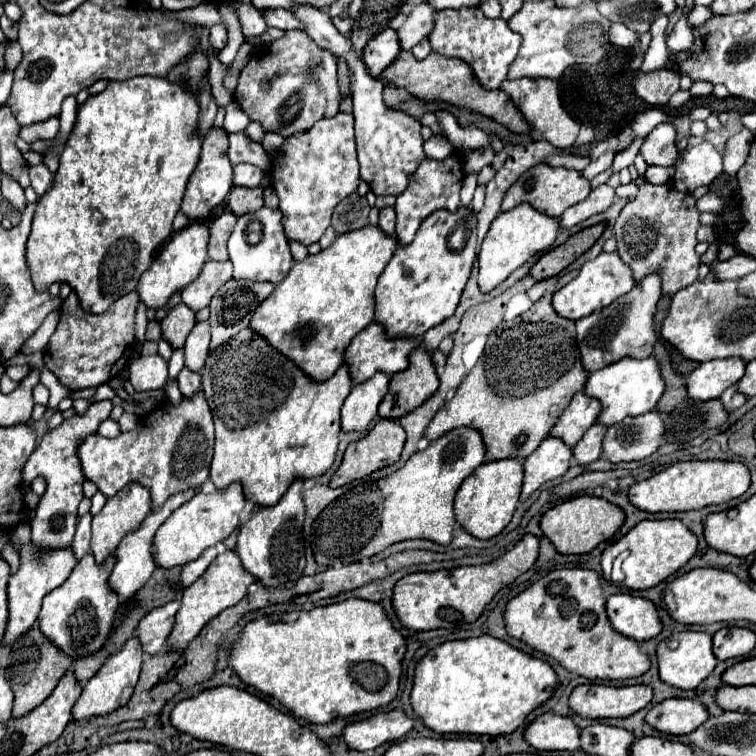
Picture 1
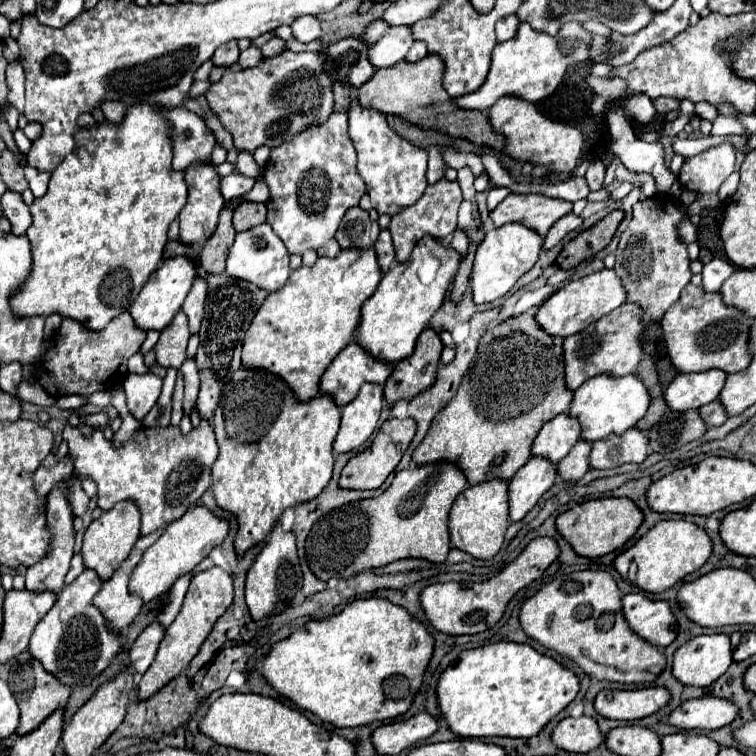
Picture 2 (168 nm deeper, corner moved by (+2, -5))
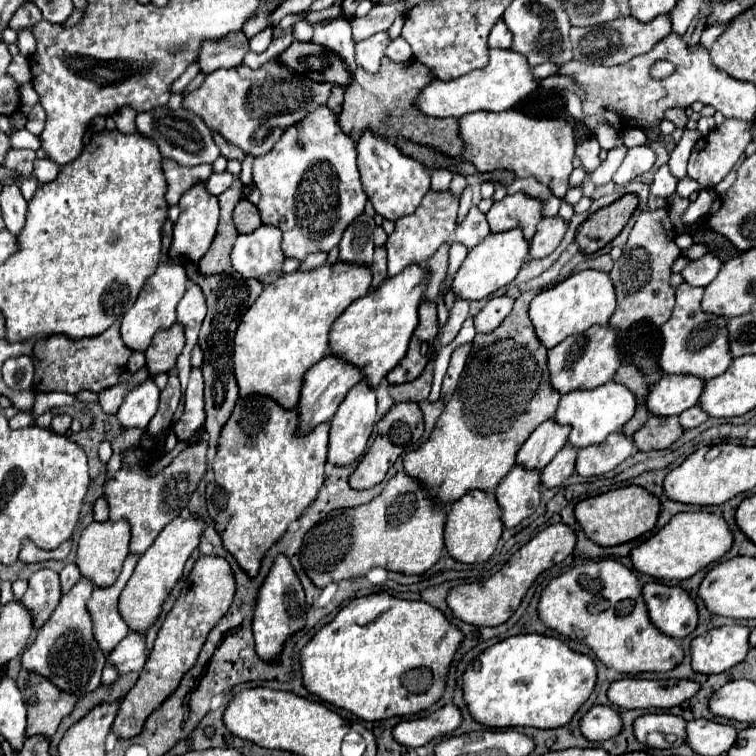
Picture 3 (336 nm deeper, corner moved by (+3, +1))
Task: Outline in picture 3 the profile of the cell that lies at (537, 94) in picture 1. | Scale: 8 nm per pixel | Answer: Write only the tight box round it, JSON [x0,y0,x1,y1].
[458,109,574,199]

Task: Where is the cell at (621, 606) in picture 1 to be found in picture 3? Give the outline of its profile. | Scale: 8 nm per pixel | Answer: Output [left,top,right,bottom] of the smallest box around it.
[644,583,698,639]

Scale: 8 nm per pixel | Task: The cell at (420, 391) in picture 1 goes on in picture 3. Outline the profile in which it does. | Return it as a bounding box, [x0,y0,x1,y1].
[386,301,438,385]

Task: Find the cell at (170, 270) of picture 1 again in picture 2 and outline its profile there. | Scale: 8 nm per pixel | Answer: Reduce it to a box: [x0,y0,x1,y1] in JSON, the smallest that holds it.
[129,255,197,331]

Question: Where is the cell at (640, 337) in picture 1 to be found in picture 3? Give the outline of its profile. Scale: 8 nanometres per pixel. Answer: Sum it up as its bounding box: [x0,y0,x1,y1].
[548,327,620,395]

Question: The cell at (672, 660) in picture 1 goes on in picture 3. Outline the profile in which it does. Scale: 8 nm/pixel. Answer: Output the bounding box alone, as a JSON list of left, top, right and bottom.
[692,625,750,673]

